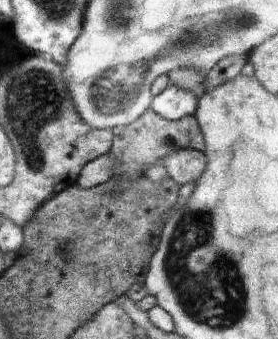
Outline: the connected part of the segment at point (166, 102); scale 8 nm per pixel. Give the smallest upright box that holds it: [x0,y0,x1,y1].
[150,84,197,121]

